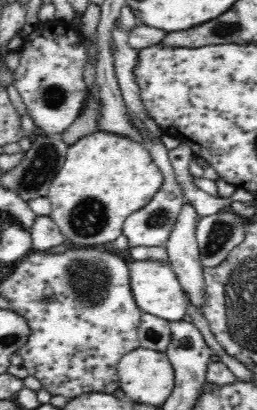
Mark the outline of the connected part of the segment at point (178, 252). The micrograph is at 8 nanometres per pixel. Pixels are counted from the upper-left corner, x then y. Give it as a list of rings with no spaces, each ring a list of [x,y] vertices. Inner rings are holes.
[[[183,202],[177,224],[165,244],[168,260],[190,303],[201,311],[205,304],[205,267],[196,239],[198,216],[190,202]]]

